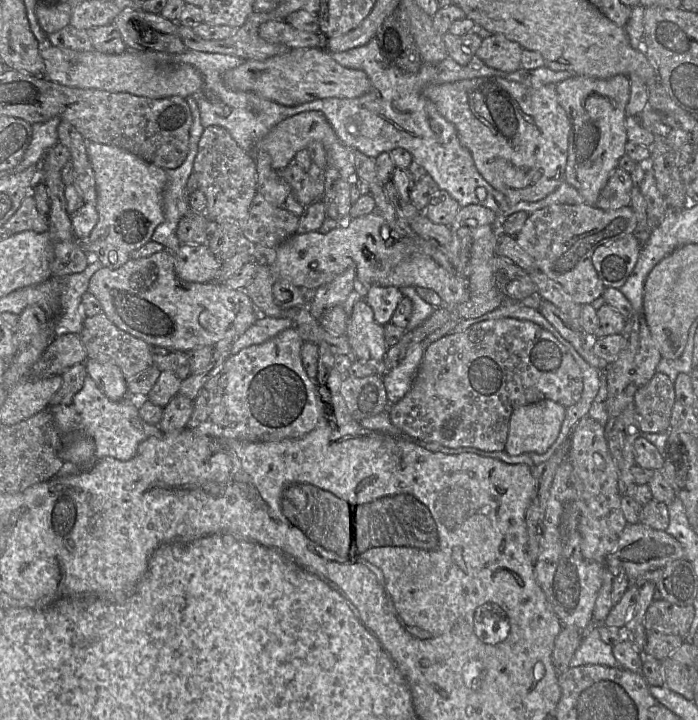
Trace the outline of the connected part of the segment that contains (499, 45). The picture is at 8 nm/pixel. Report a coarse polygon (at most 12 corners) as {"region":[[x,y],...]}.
{"region":[[485,34],[475,57],[502,72],[521,68],[522,48]]}

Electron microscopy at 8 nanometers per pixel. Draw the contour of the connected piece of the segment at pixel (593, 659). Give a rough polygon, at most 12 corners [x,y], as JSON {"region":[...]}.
{"region":[[587,626],[567,667],[603,665],[621,668],[612,646]]}

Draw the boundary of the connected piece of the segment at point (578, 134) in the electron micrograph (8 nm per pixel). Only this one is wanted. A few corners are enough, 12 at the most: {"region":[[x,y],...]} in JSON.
{"region":[[571,75],[561,181],[594,206],[625,155],[629,81]]}

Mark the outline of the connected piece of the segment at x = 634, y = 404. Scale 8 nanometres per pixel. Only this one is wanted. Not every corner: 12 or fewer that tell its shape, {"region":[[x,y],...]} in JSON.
{"region":[[656,371],[630,405],[640,435],[668,432],[673,382]]}

